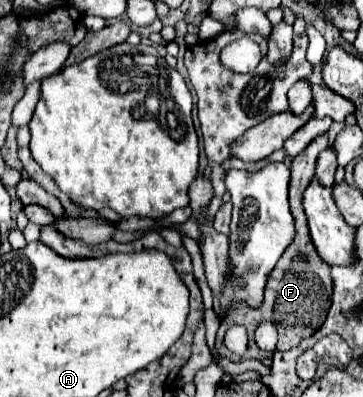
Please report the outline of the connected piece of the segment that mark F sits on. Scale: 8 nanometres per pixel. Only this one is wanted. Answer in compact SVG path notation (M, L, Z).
M328 133L318 135L300 155L296 155L292 159L292 181L290 181L290 209L292 215L296 219L296 237L292 241L292 259L284 257L284 265L282 269L274 269L272 277L268 279L266 285L266 297L264 297L264 305L260 309L232 309L232 313L228 313L228 317L220 323L218 335L216 335L216 349L218 353L222 353L226 359L232 359L230 351L224 345L224 333L228 331L228 327L232 325L244 325L248 331L248 359L262 359L262 357L272 357L270 351L262 351L256 347L254 343L254 329L258 327L258 323L270 319L278 325L278 351L288 351L290 347L300 345L302 339L310 337L316 329L320 329L320 325L324 323L324 317L328 315L330 303L332 303L332 277L330 277L330 265L326 261L320 259L320 255L316 253L316 247L312 245L310 237L308 237L308 227L304 221L304 211L300 205L300 195L304 193L304 189L308 187L308 181L314 177L314 169L316 169L316 159L318 153L324 151L328 147Z

